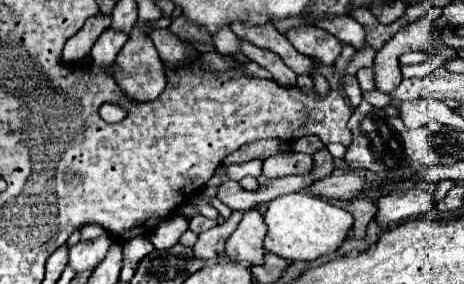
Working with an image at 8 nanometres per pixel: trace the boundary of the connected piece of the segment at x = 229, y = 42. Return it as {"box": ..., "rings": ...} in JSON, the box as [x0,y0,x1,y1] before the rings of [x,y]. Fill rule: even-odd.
{"box":[212,27,242,57],"rings":[[[228,27],[220,29],[212,39],[214,39],[214,47],[216,47],[216,51],[220,55],[232,57],[232,55],[240,55],[242,53],[240,51],[240,39]]]}

